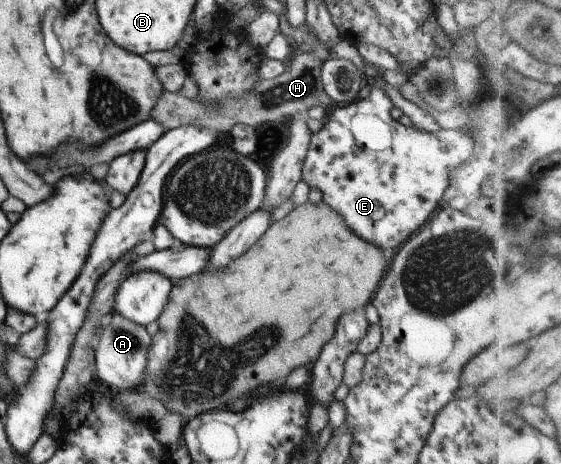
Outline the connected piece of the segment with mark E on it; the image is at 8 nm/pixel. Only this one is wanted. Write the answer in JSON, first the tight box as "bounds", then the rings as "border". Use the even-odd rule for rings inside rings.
{"bounds":[300,78,487,255],"border":[[[380,78],[377,80],[369,85],[370,93],[365,99],[356,99],[345,106],[334,106],[322,129],[310,136],[300,179],[310,189],[316,188],[322,193],[323,204],[338,213],[348,229],[390,255],[442,205],[440,198],[449,185],[449,176],[460,165],[482,157],[487,137],[477,137],[460,129],[440,129],[427,133],[413,125],[401,125],[390,117],[392,103],[384,93],[384,83]]]}

